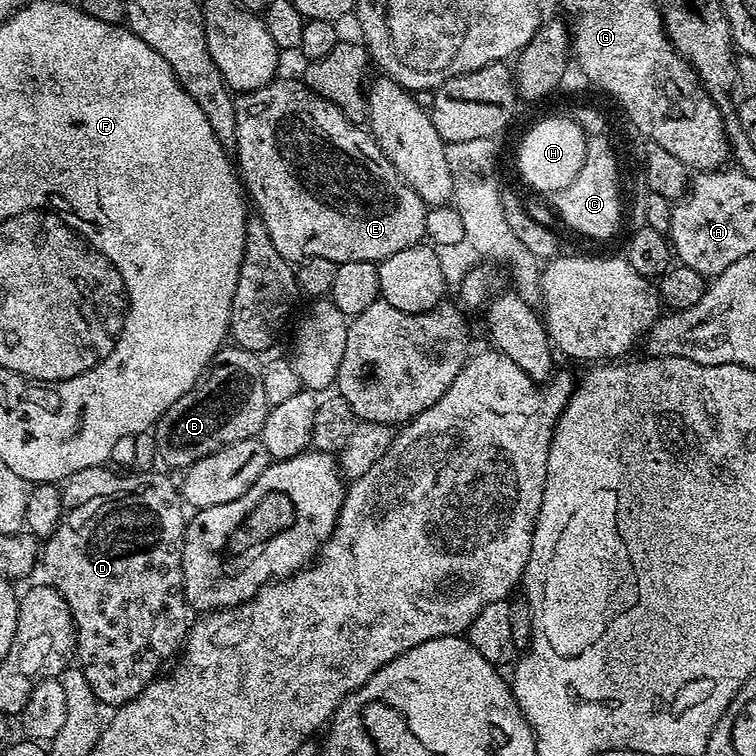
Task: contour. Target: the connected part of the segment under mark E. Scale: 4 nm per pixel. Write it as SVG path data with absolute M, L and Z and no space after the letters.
M274 78L265 88L259 88L253 92L246 92L235 97L236 101L236 146L234 149L235 159L238 161L238 175L242 181L242 187L252 200L256 203L255 211L258 213L260 221L266 226L270 234L270 242L278 249L278 254L290 262L300 262L307 257L317 256L333 261L335 265L346 262L362 262L371 260L379 262L387 258L390 254L398 254L398 250L413 248L415 244L421 243L425 239L424 227L426 226L426 205L422 198L407 184L394 170L394 166L382 154L378 142L373 138L372 133L360 128L359 123L353 122L349 117L338 110L324 97L320 96L313 88L307 88L303 79L280 80Z

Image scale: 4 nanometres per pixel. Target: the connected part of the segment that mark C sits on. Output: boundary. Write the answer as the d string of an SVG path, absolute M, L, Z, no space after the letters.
M582 162L582 170L560 192L551 197L560 220L572 232L592 240L608 240L620 228L620 172L618 162Z

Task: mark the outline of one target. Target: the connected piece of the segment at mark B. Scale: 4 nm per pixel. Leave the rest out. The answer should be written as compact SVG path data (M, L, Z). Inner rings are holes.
M235 346L221 347L198 382L154 425L159 459L172 468L186 470L196 460L216 452L227 444L259 437L268 417L266 389L262 386L261 357Z

